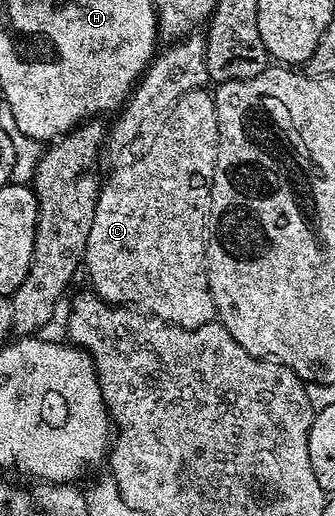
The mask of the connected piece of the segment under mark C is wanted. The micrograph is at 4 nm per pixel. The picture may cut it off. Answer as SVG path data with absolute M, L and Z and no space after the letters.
M199 88L178 98L160 126L152 145L137 160L103 181L82 264L86 272L88 268L91 291L108 303L139 308L179 328L197 328L214 320L208 285L208 234L220 131L213 93Z

